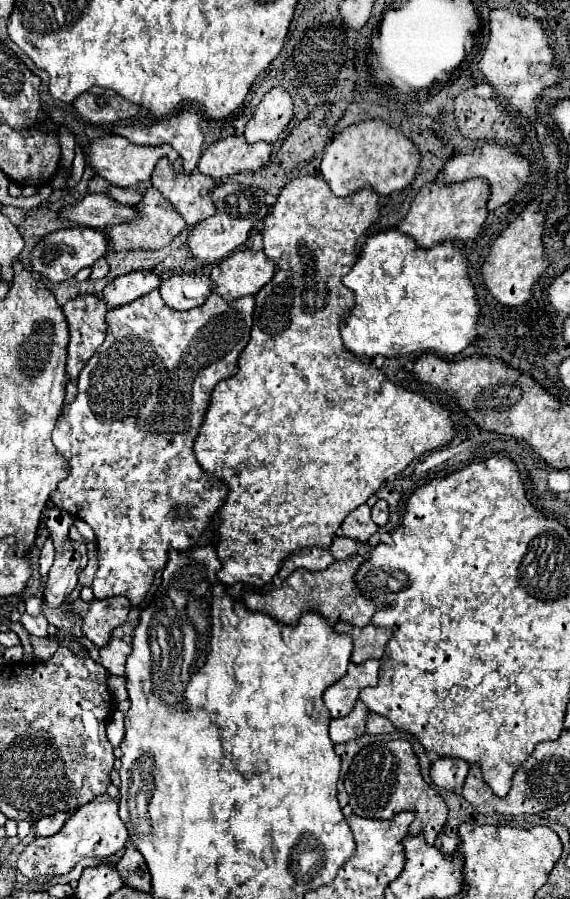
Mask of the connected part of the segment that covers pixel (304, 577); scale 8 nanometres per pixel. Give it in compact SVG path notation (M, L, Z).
M347 556L345 560L335 560L329 568L317 570L317 572L305 572L303 568L295 570L289 578L281 582L279 588L272 588L271 592L259 594L259 592L245 592L243 604L253 612L263 612L281 624L295 626L299 618L307 612L315 612L323 616L329 624L335 622L349 622L351 626L363 628L371 622L371 616L381 608L381 604L373 604L373 600L365 600L355 588L353 588L353 576L357 568L361 566L363 556Z

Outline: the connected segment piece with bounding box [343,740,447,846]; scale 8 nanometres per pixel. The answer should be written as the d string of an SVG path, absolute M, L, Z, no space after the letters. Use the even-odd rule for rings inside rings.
M389 740L365 746L355 756L343 784L349 794L349 806L353 808L353 814L361 818L391 820L395 814L409 810L415 816L409 834L425 834L429 846L437 840L447 822L447 806L443 798L423 780L417 758L407 740Z

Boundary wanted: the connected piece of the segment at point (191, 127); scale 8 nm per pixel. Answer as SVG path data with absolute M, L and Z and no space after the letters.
M199 106L193 108L185 108L165 120L159 122L151 122L151 124L143 124L143 126L131 126L131 128L115 128L115 134L125 136L127 140L131 140L133 144L141 144L141 146L163 146L169 144L173 146L173 150L177 150L177 154L183 158L183 170L185 174L191 174L197 168L197 160L201 156L201 146L203 146L203 134L199 130L199 122L201 122L201 110Z

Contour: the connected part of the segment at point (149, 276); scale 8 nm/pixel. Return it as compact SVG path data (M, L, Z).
M149 270L131 272L131 274L119 276L113 282L109 282L105 286L103 298L111 308L115 308L115 306L123 306L123 304L133 302L155 288L159 288L159 276L157 274L153 274Z

